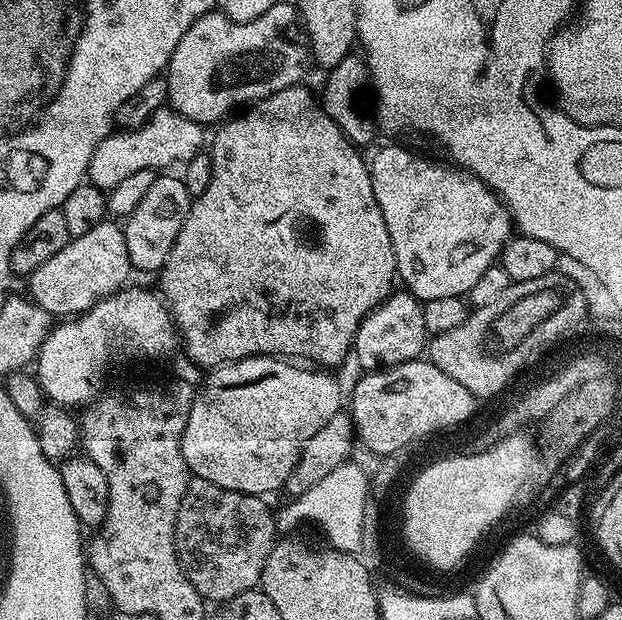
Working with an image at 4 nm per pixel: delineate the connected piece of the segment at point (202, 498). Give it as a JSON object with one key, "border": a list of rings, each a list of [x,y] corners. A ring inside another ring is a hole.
{"border":[[[190,479],[183,502],[179,502],[173,541],[177,561],[202,600],[224,602],[260,585],[263,566],[279,536],[279,524],[269,502],[215,486],[215,482]]]}

